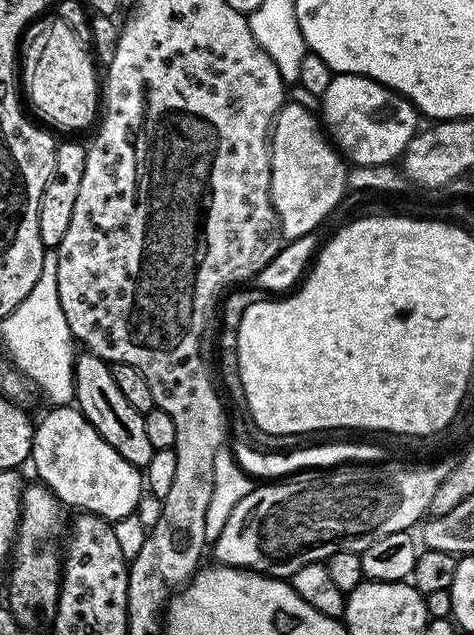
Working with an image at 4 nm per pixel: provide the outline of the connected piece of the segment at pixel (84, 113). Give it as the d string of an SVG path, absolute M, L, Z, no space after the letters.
M44 17L31 28L22 51L22 91L26 99L28 94L45 124L80 131L91 125L92 118L94 123L98 115L98 79L96 83L96 71L92 65L94 59L89 48L74 37L74 29L70 29L66 21Z

